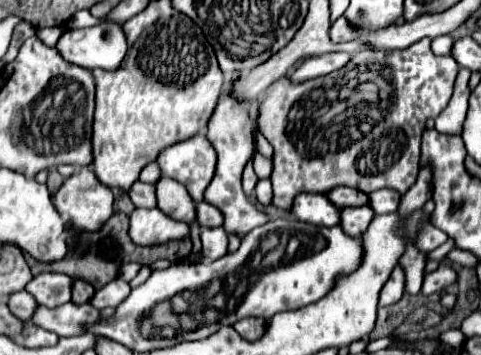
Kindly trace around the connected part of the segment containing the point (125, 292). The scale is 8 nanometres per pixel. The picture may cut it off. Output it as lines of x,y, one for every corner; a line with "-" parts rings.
117,278
117,280
109,282
107,286
103,286
101,290
97,290
95,300
91,300
91,304
93,304
95,308
99,308
99,310
103,310
103,308
107,308
107,306
117,308
129,294
131,294
131,286
129,286
125,280

